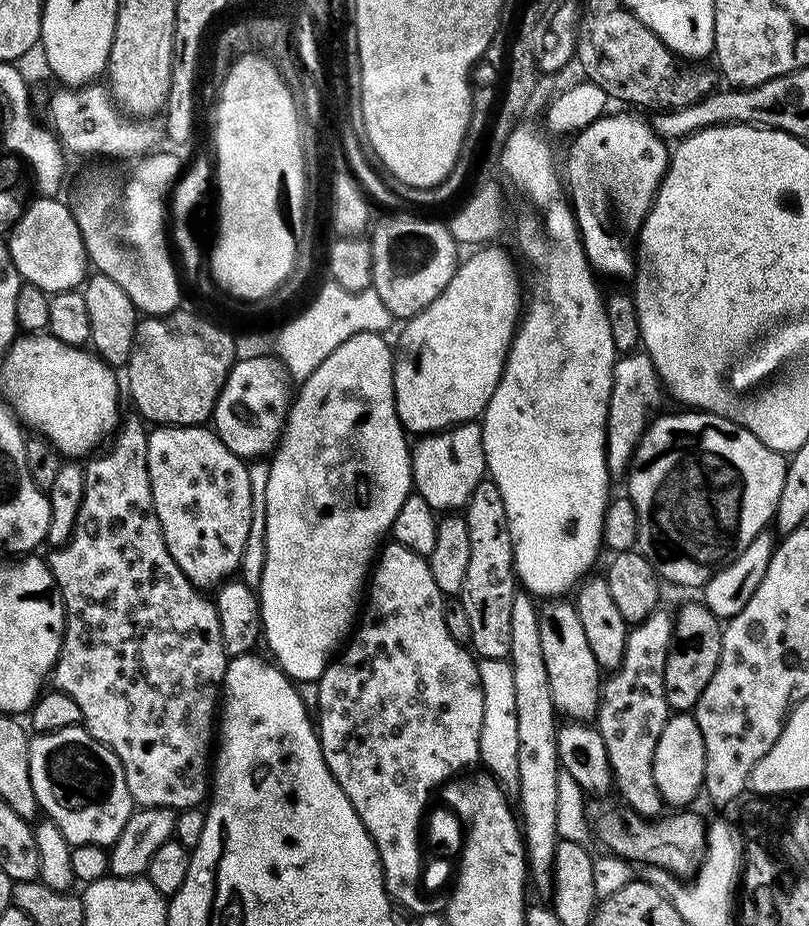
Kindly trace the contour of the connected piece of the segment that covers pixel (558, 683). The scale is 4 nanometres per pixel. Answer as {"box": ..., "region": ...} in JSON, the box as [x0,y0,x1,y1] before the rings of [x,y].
{"box":[539,598,602,722],"region":[[[552,598],[539,607],[542,655],[545,656],[546,674],[549,675],[551,697],[557,713],[574,722],[588,722],[595,719],[600,707],[602,672],[587,645],[575,605],[566,601],[564,598]]]}

